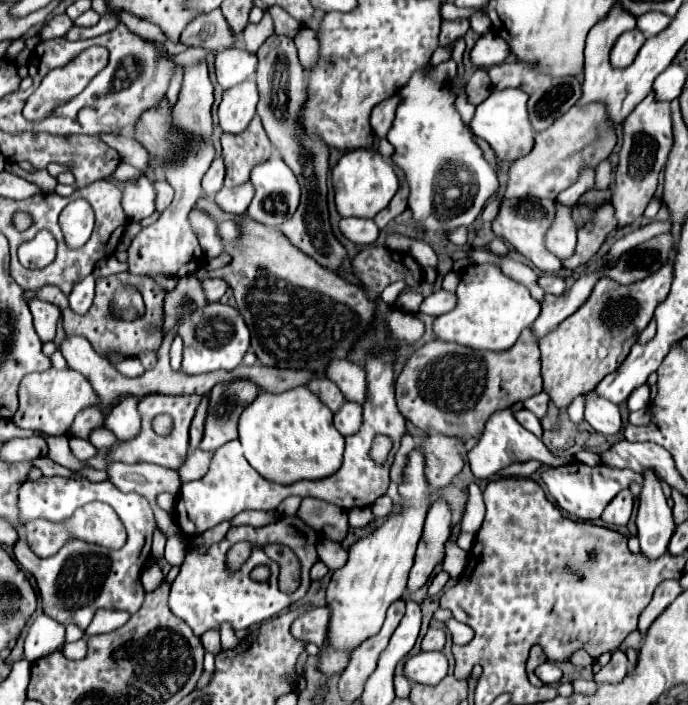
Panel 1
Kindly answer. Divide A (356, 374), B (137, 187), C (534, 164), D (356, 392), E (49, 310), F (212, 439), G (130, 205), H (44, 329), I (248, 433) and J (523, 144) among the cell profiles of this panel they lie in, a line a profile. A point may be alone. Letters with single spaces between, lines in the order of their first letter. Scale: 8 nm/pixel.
A D
B G
C
E H
F
I
J

